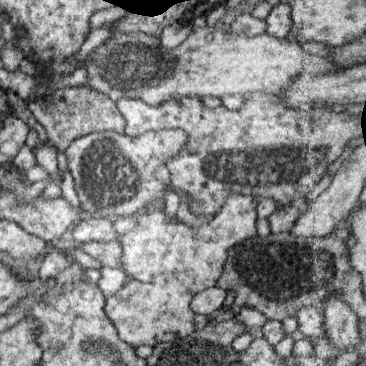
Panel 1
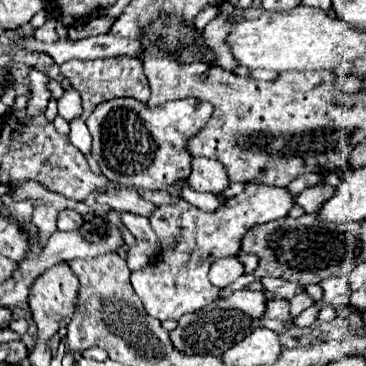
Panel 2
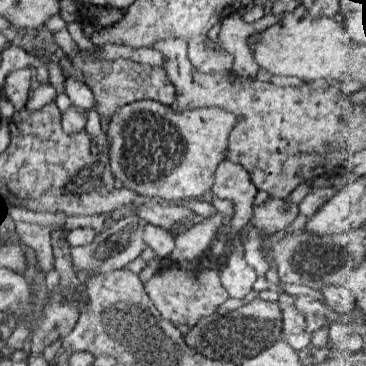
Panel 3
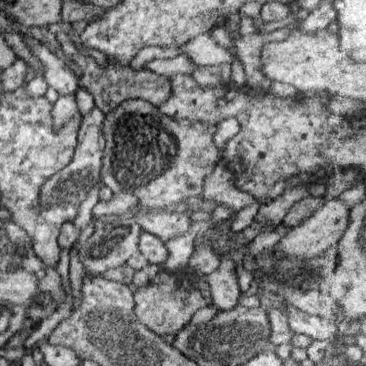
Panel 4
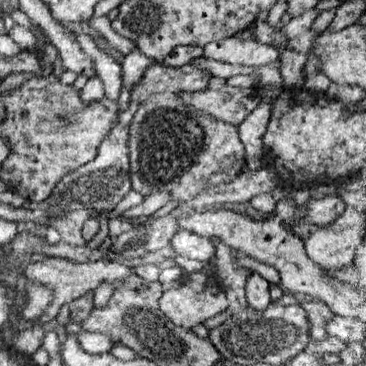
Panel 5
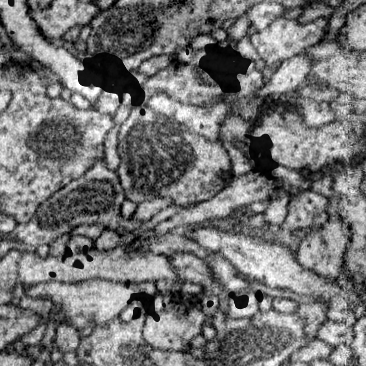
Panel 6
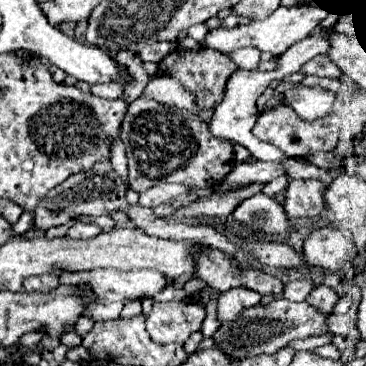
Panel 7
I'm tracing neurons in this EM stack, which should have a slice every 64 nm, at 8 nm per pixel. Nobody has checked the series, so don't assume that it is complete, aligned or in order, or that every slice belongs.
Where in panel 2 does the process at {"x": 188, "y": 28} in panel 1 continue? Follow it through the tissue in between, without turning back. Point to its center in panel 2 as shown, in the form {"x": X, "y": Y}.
{"x": 212, "y": 11}

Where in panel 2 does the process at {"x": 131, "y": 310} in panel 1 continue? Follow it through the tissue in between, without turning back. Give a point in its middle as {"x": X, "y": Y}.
{"x": 174, "y": 284}

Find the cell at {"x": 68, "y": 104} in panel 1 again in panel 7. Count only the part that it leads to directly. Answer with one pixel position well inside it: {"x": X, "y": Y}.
{"x": 205, "y": 71}

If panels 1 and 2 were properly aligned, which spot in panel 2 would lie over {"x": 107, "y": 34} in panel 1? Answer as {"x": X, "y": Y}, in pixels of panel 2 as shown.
{"x": 140, "y": 1}

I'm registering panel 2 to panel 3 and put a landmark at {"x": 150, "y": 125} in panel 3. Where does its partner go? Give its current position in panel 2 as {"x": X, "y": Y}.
{"x": 126, "y": 120}

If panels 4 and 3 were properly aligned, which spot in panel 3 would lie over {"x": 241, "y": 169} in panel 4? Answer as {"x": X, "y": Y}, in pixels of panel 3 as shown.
{"x": 254, "y": 161}

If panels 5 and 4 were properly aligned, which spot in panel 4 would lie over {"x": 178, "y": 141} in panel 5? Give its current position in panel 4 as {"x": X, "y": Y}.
{"x": 152, "y": 147}

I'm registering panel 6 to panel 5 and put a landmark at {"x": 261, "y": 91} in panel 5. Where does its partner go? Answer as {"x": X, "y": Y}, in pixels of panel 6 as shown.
{"x": 238, "y": 100}

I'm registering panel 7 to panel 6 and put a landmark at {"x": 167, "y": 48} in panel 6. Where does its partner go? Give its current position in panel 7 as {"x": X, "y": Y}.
{"x": 168, "y": 36}

